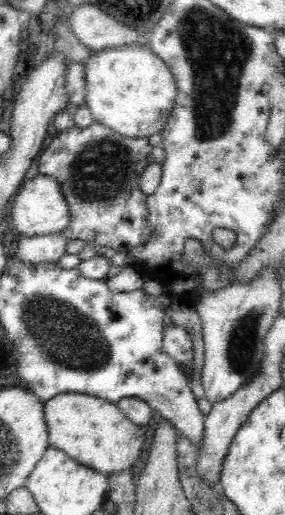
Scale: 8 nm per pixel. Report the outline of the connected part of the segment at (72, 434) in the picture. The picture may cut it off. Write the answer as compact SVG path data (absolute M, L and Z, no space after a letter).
M65 392L45 400L44 416L48 433L48 444L73 458L78 464L87 466L97 472L109 475L111 472L121 472L134 466L141 454L145 442L145 429L132 424L117 408L116 403L94 396L77 392Z

